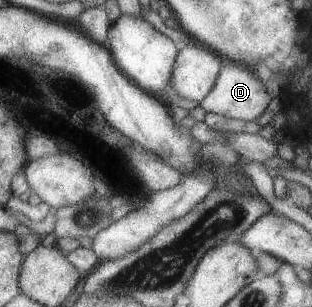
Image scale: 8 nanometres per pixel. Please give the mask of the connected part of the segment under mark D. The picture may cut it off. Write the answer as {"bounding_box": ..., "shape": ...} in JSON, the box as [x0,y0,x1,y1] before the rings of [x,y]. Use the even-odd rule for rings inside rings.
{"bounding_box":[198,61,271,121],"shape":[[[223,61],[213,86],[198,104],[205,112],[213,112],[223,116],[223,118],[229,118],[229,120],[237,118],[244,121],[255,121],[265,111],[271,100],[265,92],[263,81],[264,75],[259,74],[256,76],[253,71],[246,67]]]}

